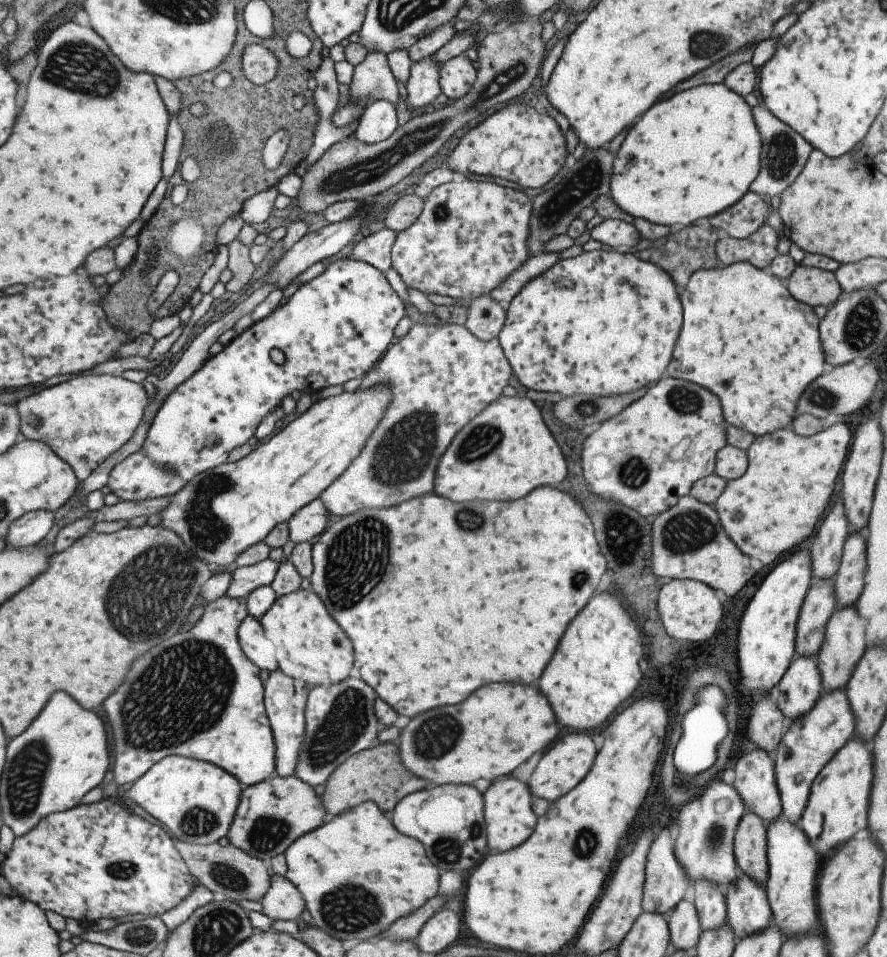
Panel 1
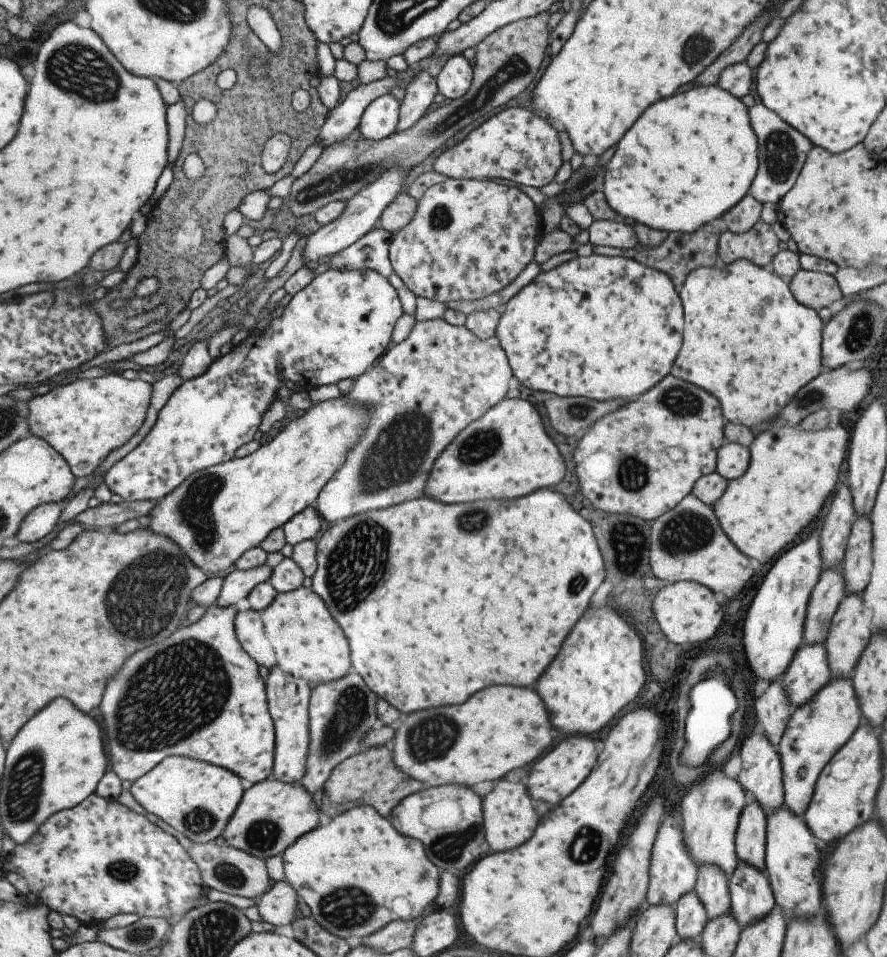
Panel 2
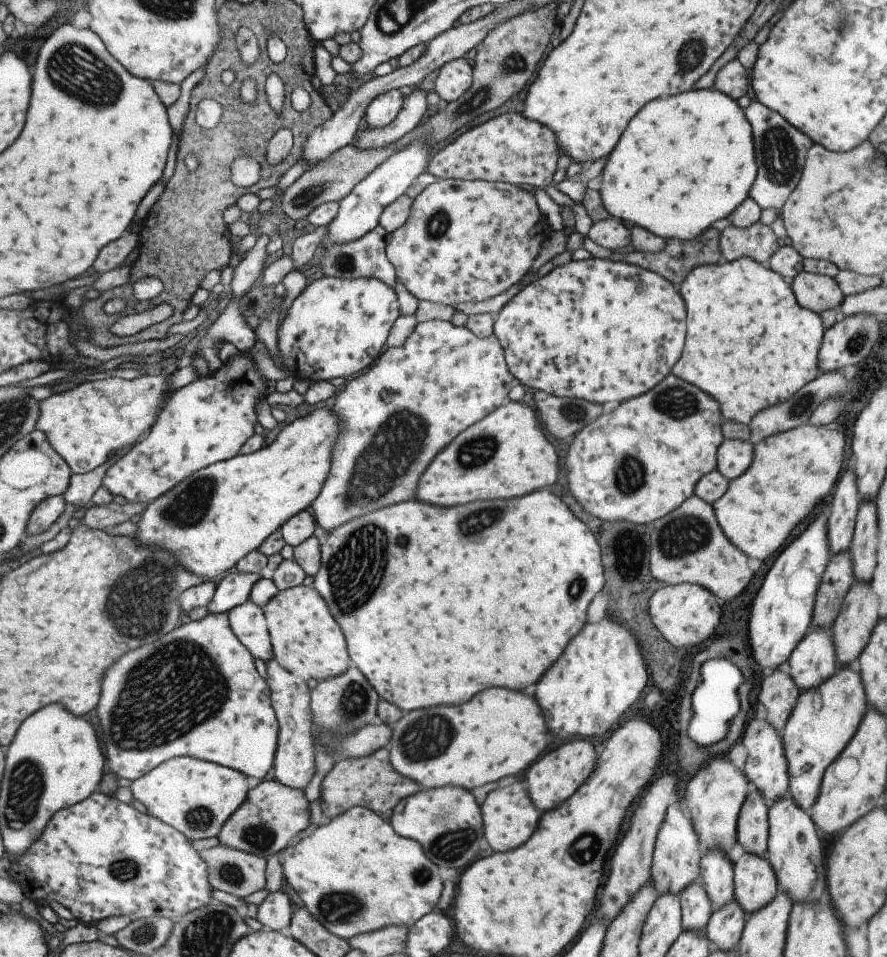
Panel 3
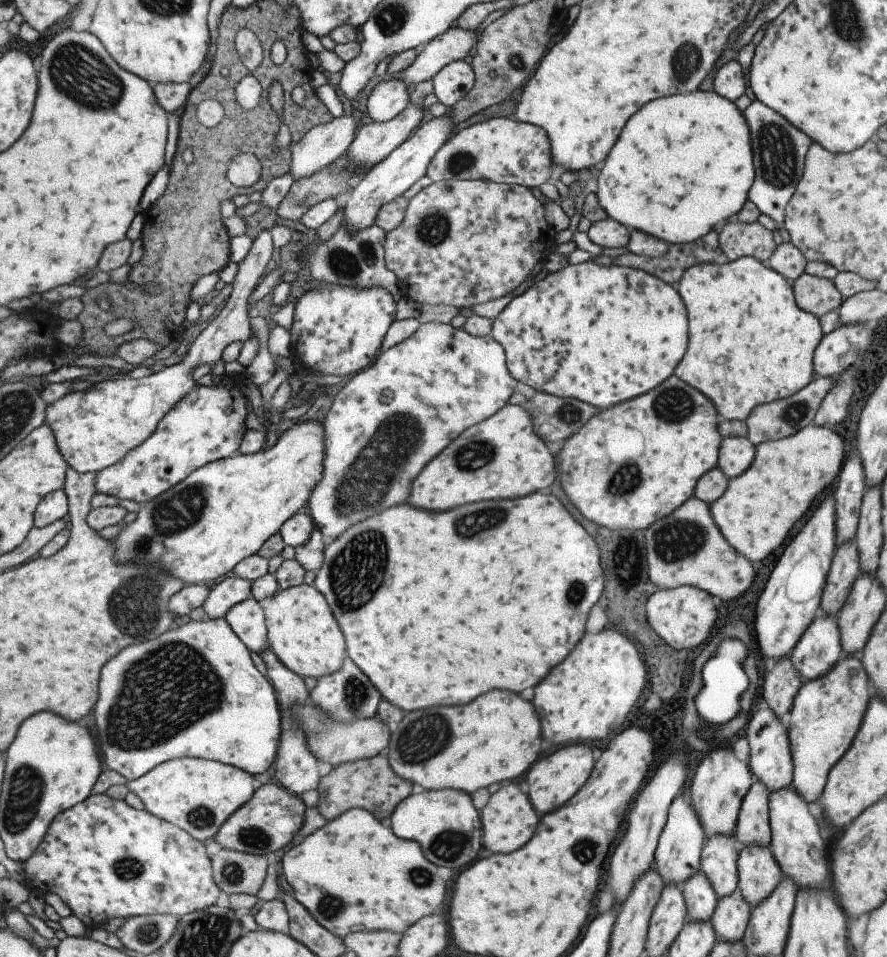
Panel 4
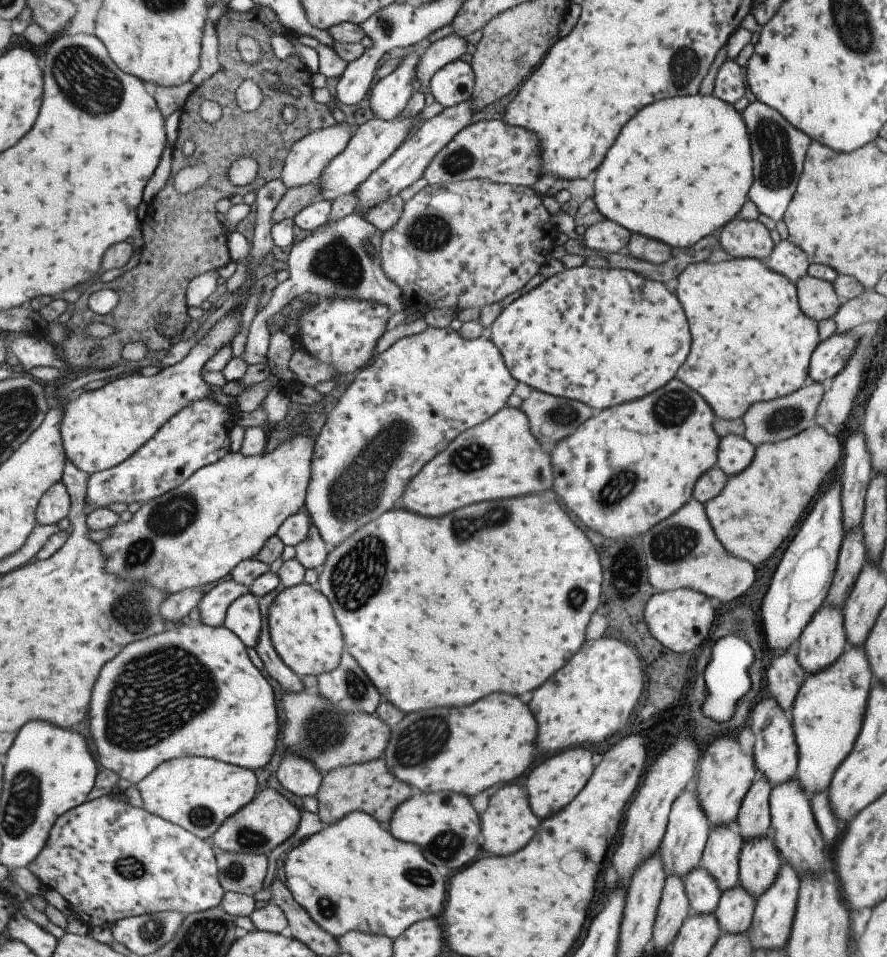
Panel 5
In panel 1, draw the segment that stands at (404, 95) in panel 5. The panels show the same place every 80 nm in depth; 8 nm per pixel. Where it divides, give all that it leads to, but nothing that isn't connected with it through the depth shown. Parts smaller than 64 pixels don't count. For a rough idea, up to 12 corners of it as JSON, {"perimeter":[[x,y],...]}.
{"perimeter":[[373,101],[362,110],[354,137],[370,145],[397,127],[395,107]]}

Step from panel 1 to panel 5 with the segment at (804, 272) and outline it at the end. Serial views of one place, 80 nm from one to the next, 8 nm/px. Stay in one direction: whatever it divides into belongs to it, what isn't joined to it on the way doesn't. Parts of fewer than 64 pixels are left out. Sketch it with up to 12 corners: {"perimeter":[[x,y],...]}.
{"perimeter":[[805,274],[798,307],[814,321],[833,318],[841,301],[832,283]]}

